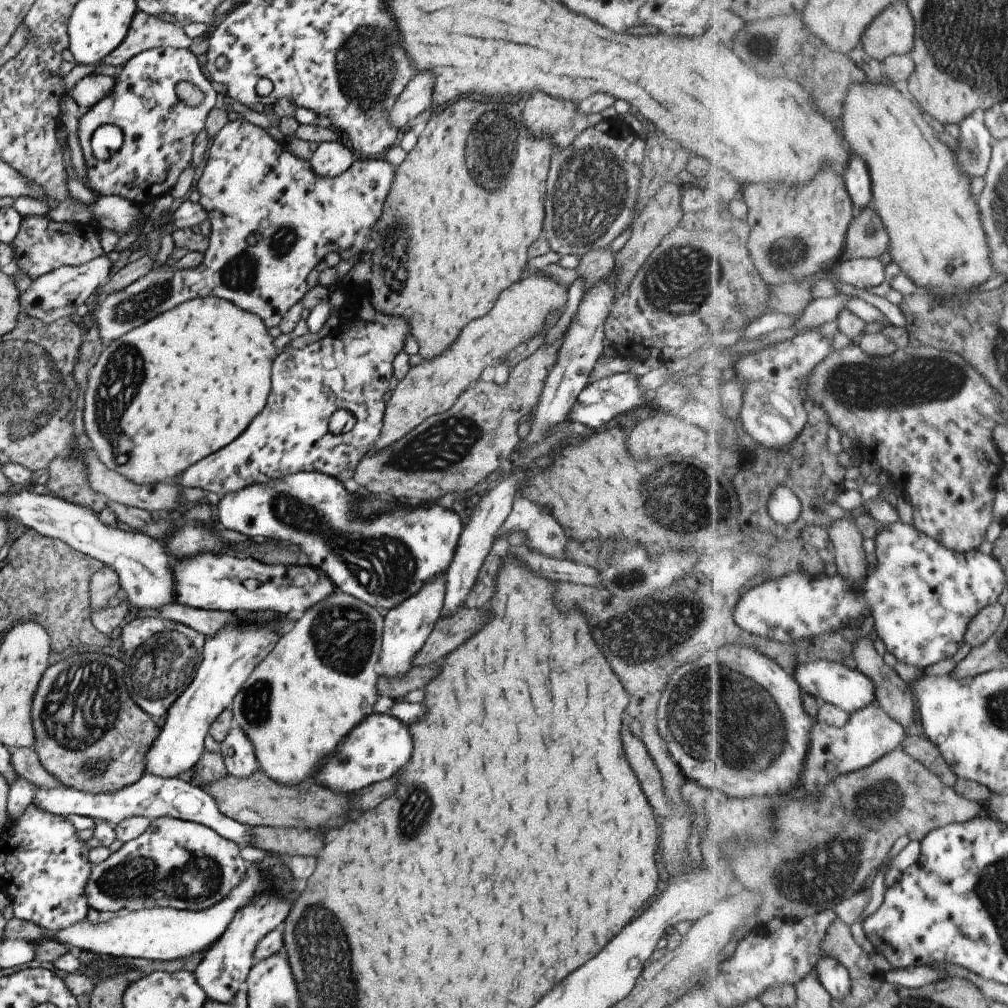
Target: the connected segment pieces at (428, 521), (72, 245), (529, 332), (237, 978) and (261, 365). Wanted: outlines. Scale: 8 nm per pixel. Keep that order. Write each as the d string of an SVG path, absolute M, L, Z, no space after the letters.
M303 471L283 478L270 480L269 482L250 484L250 486L242 488L242 490L222 496L217 506L221 527L242 532L242 534L250 536L252 540L260 539L260 534L262 534L266 539L274 538L274 542L276 542L276 540L282 540L282 542L286 543L290 542L290 545L296 546L303 554L306 554L306 556L310 558L311 567L320 568L320 570L330 578L332 585L339 591L354 596L354 598L358 598L358 600L368 604L368 606L372 606L372 608L384 608L386 610L399 606L402 602L405 602L408 598L417 594L425 586L426 582L429 582L432 578L436 578L447 571L454 558L463 530L463 525L458 514L446 508L442 508L442 506L436 502L415 504L415 502L405 501L405 503L396 503L394 508L390 508L388 512L384 512L384 514L380 514L380 516L362 518L362 520L360 520L360 518L354 516L354 495L349 494L345 490L343 483L336 478L316 471Z
M47 215L24 217L11 247L14 250L13 261L16 266L24 274L28 274L32 281L52 272L54 268L65 265L82 266L106 255L101 246L98 228L95 225L54 221Z
M536 271L527 273L520 282L506 288L490 314L470 322L446 352L410 368L408 374L398 381L392 398L385 404L380 436L370 446L370 451L378 454L380 450L386 450L424 420L450 410L465 390L480 380L485 368L496 368L516 354L531 338L544 330L548 316L555 316L557 312L567 308L568 290L569 288L558 284L556 280L550 280Z
M266 894L264 898L256 898L254 902L248 902L248 906L234 914L234 920L230 922L228 930L215 942L210 950L204 952L202 962L194 968L192 974L198 982L198 986L204 990L207 999L220 1002L220 1004L230 1004L234 1002L236 994L240 989L244 989L244 984L248 980L248 974L252 970L254 963L254 950L272 930L289 916L292 909L290 900L280 900L276 894Z
M208 296L204 298L194 298L164 314L156 316L143 323L142 326L130 330L118 340L114 340L110 346L106 346L100 354L97 362L88 370L88 378L86 378L86 392L84 394L85 406L83 413L83 426L86 432L89 447L94 450L97 458L108 468L124 478L128 478L130 482L138 484L138 486L158 485L162 482L174 482L178 478L178 474L182 474L186 468L190 468L200 462L204 458L218 452L237 440L254 421L254 418L262 411L266 405L268 394L270 394L272 364L277 358L274 338L270 336L269 329L264 326L258 317L238 306L224 300L216 298L216 296Z

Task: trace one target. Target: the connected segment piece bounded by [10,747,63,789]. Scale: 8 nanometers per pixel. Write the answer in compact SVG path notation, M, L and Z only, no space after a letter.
M32 747L14 750L10 758L10 764L12 764L15 774L22 776L22 778L28 778L32 784L36 782L36 786L39 789L54 789L58 788L58 786L63 786L52 774L48 774L42 767Z

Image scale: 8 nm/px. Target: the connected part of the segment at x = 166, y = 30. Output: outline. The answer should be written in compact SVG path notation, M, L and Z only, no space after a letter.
M137 9L124 41L114 52L108 54L106 58L102 58L100 65L123 66L130 61L130 58L134 58L146 50L156 47L188 49L191 44L192 39L186 36L182 27L164 22L156 16Z

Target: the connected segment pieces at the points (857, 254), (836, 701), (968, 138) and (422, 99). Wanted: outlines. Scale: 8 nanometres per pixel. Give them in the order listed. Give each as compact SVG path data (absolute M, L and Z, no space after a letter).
M866 208L850 228L846 244L846 258L872 258L884 256L890 250L890 234L876 208Z
M822 659L804 663L795 672L795 676L805 692L818 697L823 702L841 707L851 715L878 701L878 684L874 682L874 678L870 678L858 668L854 670L835 661Z
M969 117L960 126L961 147L957 151L958 158L965 167L966 174L970 174L970 178L978 178L978 176L985 178L989 174L998 139L994 138L985 118L978 120Z
M430 72L416 74L398 96L392 110L388 112L388 122L400 130L410 120L425 112L424 110L430 110L432 92L434 92L434 74Z

